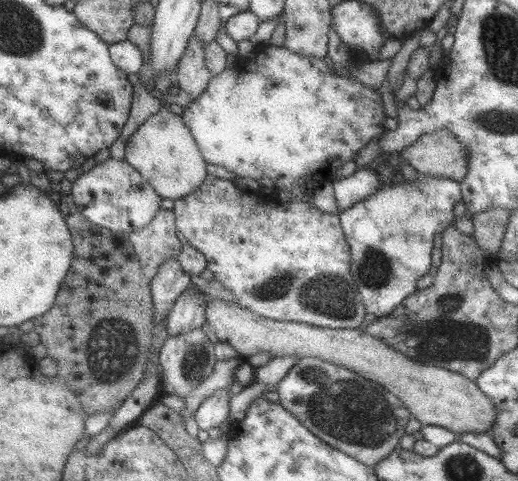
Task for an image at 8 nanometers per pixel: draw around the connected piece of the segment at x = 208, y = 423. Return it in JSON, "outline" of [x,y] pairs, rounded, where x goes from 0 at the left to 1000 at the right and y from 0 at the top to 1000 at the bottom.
{"outline":[[[432,805],[396,827],[375,861],[375,875],[382,892],[400,896],[425,888],[442,865],[440,832],[442,805]]]}

